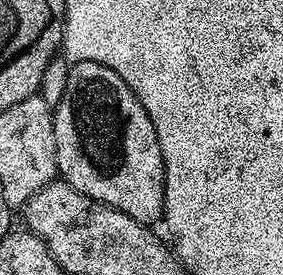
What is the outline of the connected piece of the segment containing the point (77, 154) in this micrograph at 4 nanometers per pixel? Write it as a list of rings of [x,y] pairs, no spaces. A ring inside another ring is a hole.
[[[75,61],[68,87],[54,109],[56,159],[61,180],[93,201],[111,205],[141,225],[161,222],[166,211],[166,172],[156,127],[136,95],[108,67]]]

